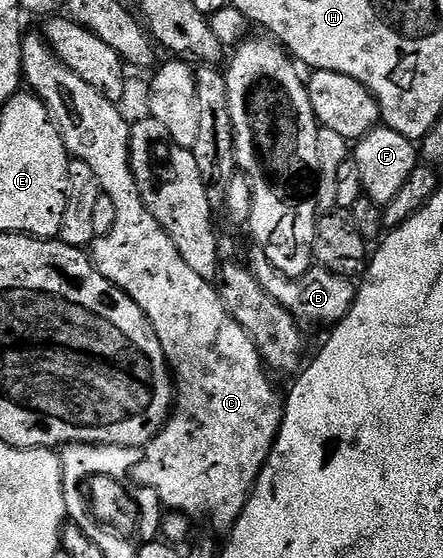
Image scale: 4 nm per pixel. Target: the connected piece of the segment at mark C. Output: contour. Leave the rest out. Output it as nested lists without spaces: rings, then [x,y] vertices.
[[[25,34],[24,44],[22,45],[22,69],[24,70],[22,79],[26,84],[27,90],[31,94],[37,95],[48,106],[48,112],[52,115],[52,123],[60,130],[60,136],[66,145],[69,156],[72,159],[84,159],[86,165],[90,165],[90,169],[94,169],[94,177],[98,177],[101,192],[108,195],[110,201],[114,201],[114,229],[110,229],[108,235],[98,235],[92,240],[90,248],[92,264],[98,269],[98,273],[102,273],[102,277],[106,277],[106,281],[110,281],[118,289],[122,289],[135,301],[138,309],[142,309],[142,313],[146,313],[154,333],[158,333],[158,341],[162,345],[162,353],[168,362],[168,370],[172,373],[174,380],[172,410],[161,431],[148,442],[147,447],[143,448],[143,466],[145,468],[148,467],[147,486],[155,489],[161,504],[165,508],[168,507],[167,510],[169,512],[187,515],[189,520],[192,521],[197,521],[196,519],[209,519],[218,530],[224,531],[223,533],[231,532],[232,526],[238,521],[238,517],[250,497],[252,486],[256,483],[256,478],[260,476],[260,470],[266,465],[266,461],[272,452],[272,447],[276,444],[276,438],[284,420],[285,400],[282,398],[282,395],[276,392],[276,387],[272,384],[271,379],[273,376],[270,374],[269,368],[264,366],[264,358],[261,357],[259,349],[254,345],[252,338],[246,333],[246,329],[242,329],[242,325],[238,325],[238,321],[226,309],[224,298],[220,295],[219,290],[209,280],[198,277],[198,273],[194,273],[194,269],[190,269],[190,265],[186,265],[186,261],[182,261],[182,253],[178,253],[178,249],[174,245],[174,241],[170,241],[166,229],[162,229],[162,225],[158,225],[158,221],[154,221],[154,213],[150,213],[150,209],[146,209],[146,205],[140,196],[140,190],[136,184],[136,178],[132,172],[132,162],[130,161],[130,145],[128,142],[132,136],[132,129],[129,120],[124,120],[123,113],[119,111],[121,108],[117,104],[111,103],[106,97],[102,97],[102,93],[98,93],[98,89],[94,89],[94,85],[86,85],[86,81],[82,81],[82,77],[78,77],[71,69],[64,66],[51,47],[48,46],[43,34]]]

